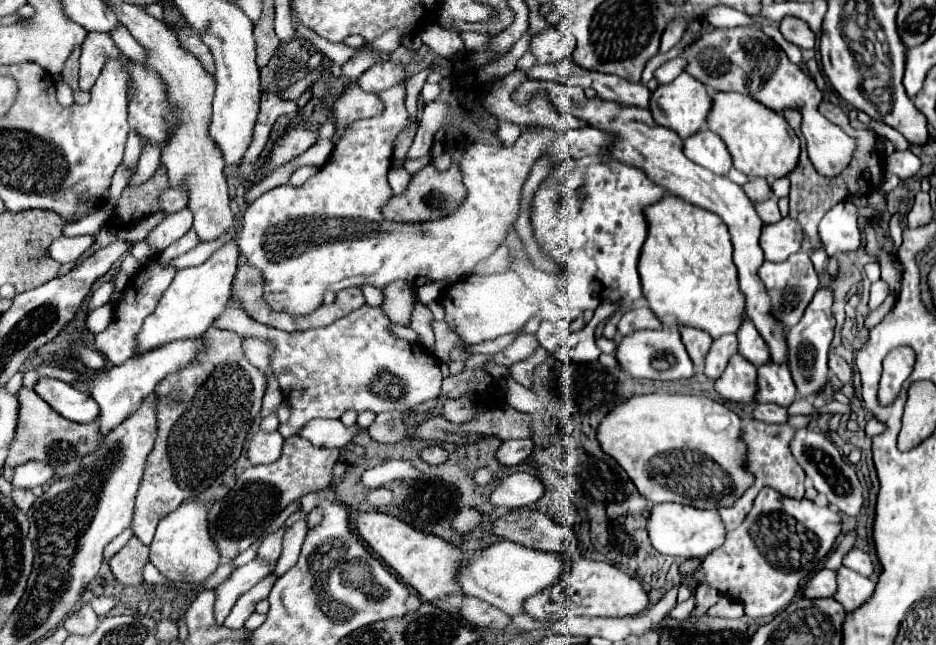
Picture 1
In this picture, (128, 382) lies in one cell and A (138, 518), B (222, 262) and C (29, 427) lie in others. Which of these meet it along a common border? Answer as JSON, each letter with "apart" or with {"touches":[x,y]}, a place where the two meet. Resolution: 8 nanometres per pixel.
{"A":{"touches":[178,369]},"B":{"touches":[167,343]},"C":{"touches":[97,429]}}

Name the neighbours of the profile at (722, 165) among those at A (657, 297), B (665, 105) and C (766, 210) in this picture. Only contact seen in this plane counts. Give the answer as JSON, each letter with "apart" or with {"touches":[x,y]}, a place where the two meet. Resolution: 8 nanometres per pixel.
{"A":"apart","B":{"touches":[693,133]},"C":"apart"}

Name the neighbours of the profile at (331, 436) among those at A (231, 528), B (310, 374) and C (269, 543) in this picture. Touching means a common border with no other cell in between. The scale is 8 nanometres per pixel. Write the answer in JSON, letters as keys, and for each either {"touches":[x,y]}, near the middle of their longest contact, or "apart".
{"A":{"touches":[317,446]},"B":{"touches":[316,418]},"C":"apart"}

